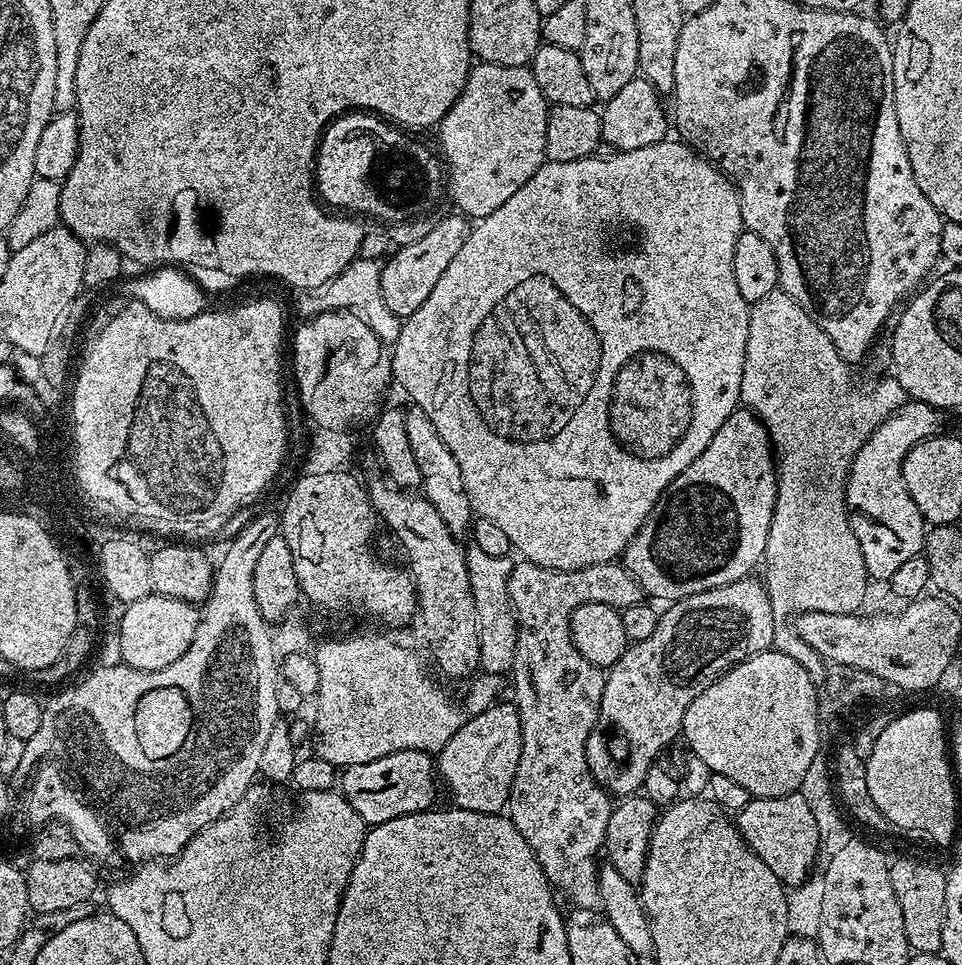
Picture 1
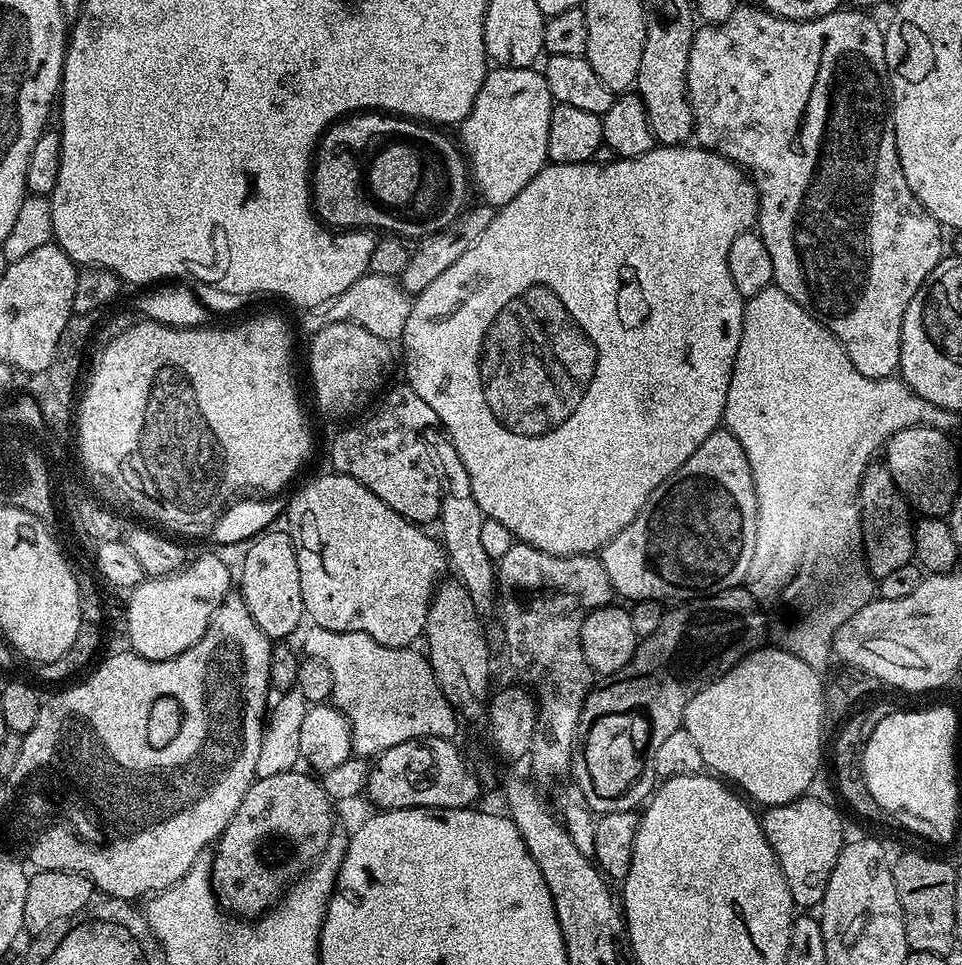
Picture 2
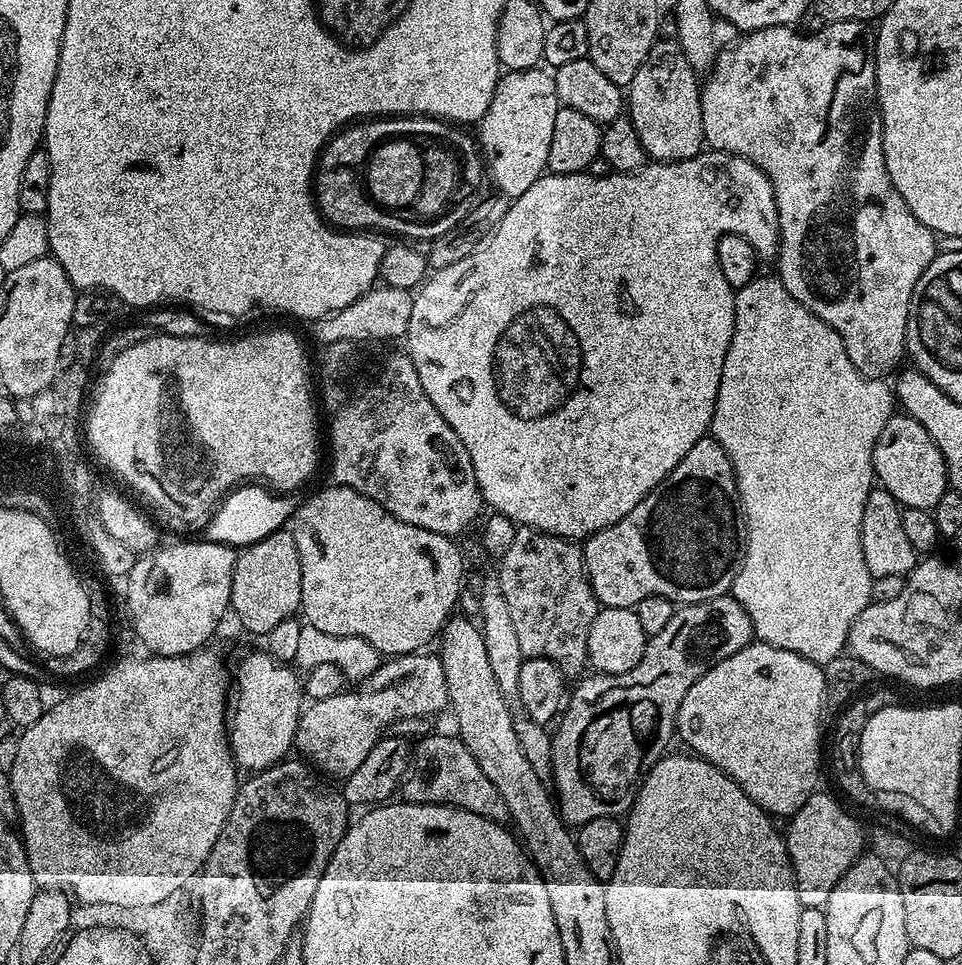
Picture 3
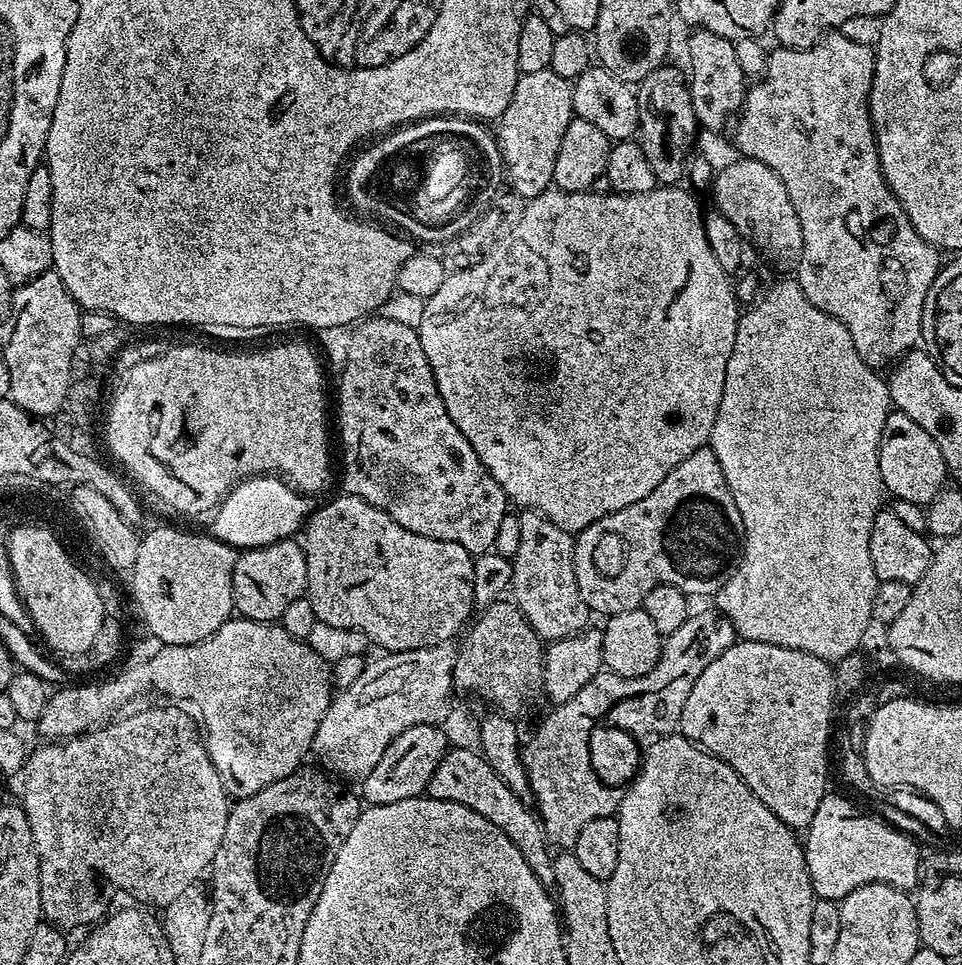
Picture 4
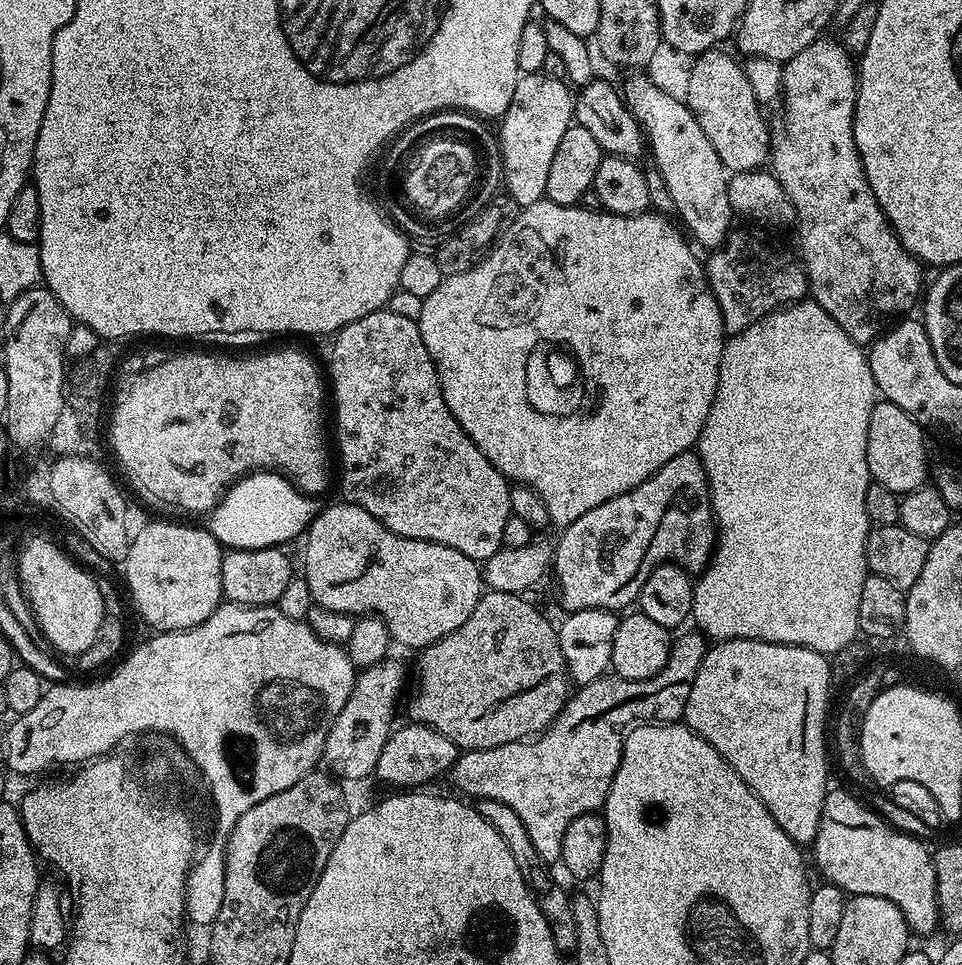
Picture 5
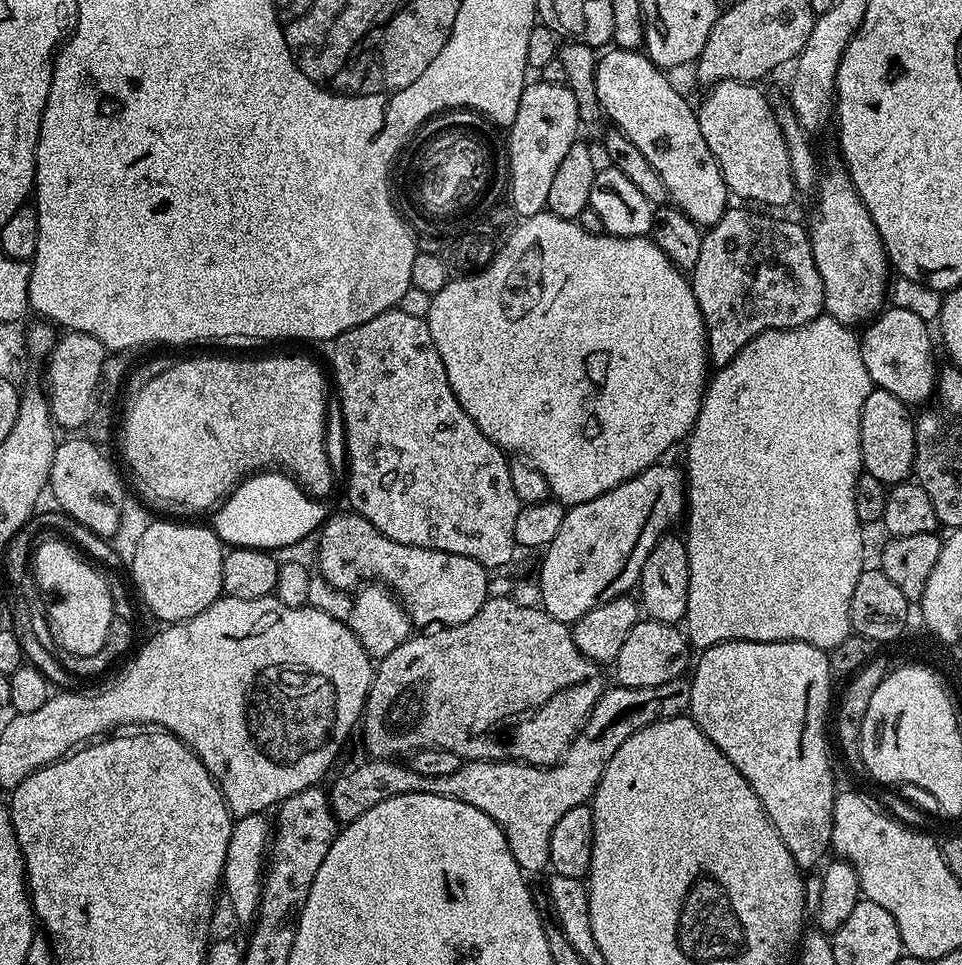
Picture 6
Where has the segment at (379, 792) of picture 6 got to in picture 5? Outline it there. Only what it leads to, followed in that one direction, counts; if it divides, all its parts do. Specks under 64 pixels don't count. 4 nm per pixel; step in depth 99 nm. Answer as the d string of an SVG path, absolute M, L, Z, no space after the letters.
M681 631L681 636L677 635L673 639L666 666L662 666L658 674L645 680L623 680L621 676L605 674L599 680L577 687L556 720L535 738L506 742L505 745L496 745L490 749L461 751L450 769L452 784L461 792L457 793L464 798L476 796L477 801L493 800L510 806L510 810L522 818L522 826L526 826L526 834L530 834L530 842L534 842L538 858L545 865L555 865L562 854L562 834L566 834L566 826L570 826L570 822L582 814L603 809L604 800L614 782L614 774L620 765L624 738L629 731L642 724L670 724L683 717L684 707L690 698L690 686L694 686L696 672L710 647L703 632L691 631Z

